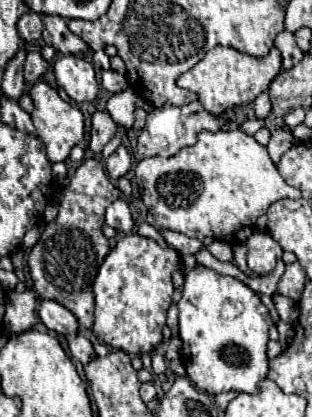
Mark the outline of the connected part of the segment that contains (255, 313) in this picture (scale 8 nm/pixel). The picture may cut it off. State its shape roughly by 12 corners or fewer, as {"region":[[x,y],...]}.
{"region":[[199,263],[179,301],[181,361],[209,395],[259,391],[267,307]]}

